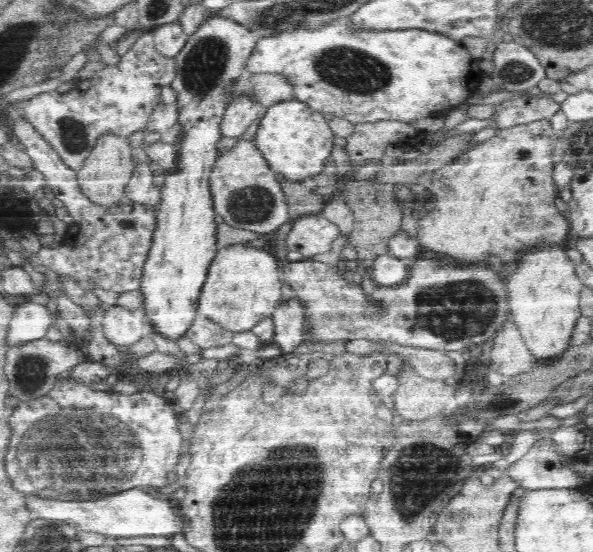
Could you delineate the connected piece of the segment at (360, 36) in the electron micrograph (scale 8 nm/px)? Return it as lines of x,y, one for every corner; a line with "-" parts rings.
341,17
319,28
298,26
290,31
263,36
250,53
244,69
250,74
279,73
289,77
297,100
316,111
332,113
355,125
384,120
411,123
416,119
438,116
442,108
454,109
472,97
482,79
476,59
458,42
444,35
422,29
354,30
350,26
350,18

